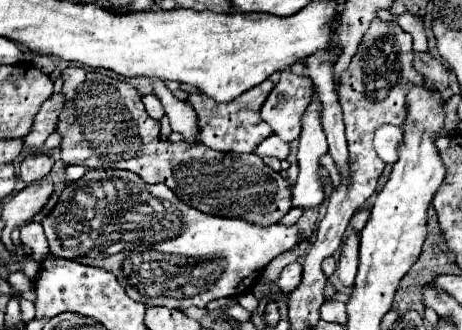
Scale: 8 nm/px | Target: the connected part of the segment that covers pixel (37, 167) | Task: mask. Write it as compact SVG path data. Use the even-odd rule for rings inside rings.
M27 155L21 163L21 179L27 183L35 183L51 171L53 163L55 161L49 155Z

